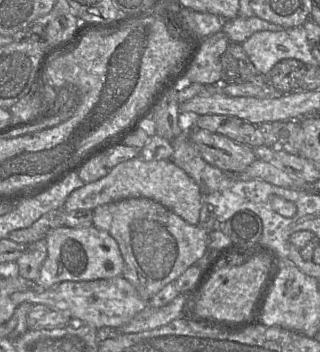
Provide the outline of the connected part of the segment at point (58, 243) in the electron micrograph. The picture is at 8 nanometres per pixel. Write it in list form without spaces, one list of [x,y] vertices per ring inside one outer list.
[[[61,226],[45,237],[47,257],[43,262],[35,286],[50,289],[64,281],[93,281],[121,276],[124,260],[118,243],[109,233],[95,228],[69,228]]]

